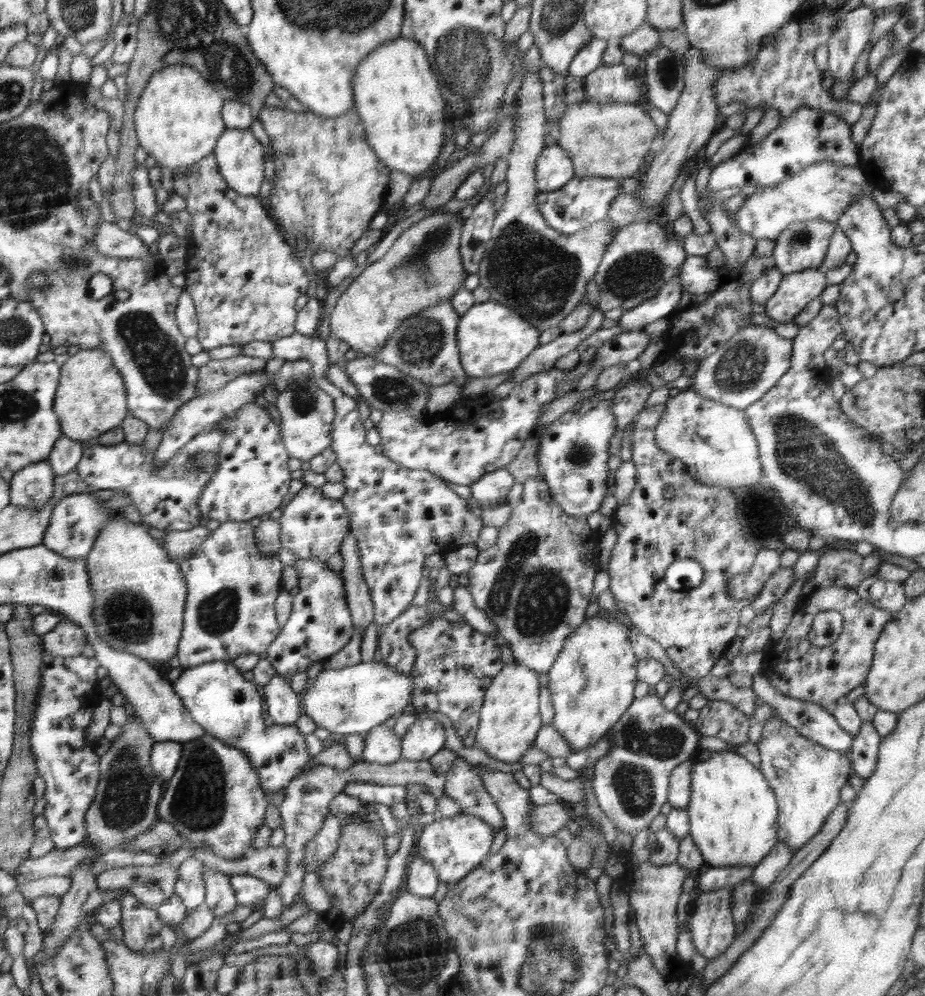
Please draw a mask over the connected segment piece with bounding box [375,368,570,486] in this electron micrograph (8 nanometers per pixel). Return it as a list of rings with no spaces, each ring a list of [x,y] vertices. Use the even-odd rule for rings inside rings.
[[[552,368],[530,376],[522,380],[512,388],[512,391],[503,400],[492,395],[487,398],[469,399],[462,397],[445,411],[429,415],[427,410],[416,413],[411,408],[402,410],[387,410],[378,424],[378,430],[383,452],[390,460],[398,461],[406,468],[414,470],[427,470],[433,475],[437,474],[448,482],[462,486],[470,486],[486,473],[494,472],[498,469],[506,468],[523,447],[525,440],[532,434],[534,428],[540,423],[541,408],[547,403],[552,403],[556,399],[556,393],[569,380],[570,371]]]

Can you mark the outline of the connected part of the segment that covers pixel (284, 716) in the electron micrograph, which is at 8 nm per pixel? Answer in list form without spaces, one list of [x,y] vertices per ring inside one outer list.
[[[274,674],[264,685],[264,703],[270,720],[276,727],[295,725],[301,715],[301,703],[296,692],[290,687],[287,676]]]

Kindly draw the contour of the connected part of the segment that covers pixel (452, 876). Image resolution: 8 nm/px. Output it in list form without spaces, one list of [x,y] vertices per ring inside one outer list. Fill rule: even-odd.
[[[460,812],[456,816],[438,818],[432,824],[426,825],[418,836],[414,852],[434,865],[440,882],[453,885],[464,879],[464,876],[467,876],[474,867],[486,860],[496,833],[480,817]]]

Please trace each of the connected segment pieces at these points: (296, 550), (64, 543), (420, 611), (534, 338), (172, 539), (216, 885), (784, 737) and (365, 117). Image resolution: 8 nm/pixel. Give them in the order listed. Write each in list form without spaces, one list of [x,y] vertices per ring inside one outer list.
[[[311,485],[296,493],[292,501],[281,511],[281,548],[289,550],[302,560],[317,558],[327,561],[341,550],[344,538],[348,538],[352,532],[351,517],[343,501],[330,498],[322,489]]]
[[[93,492],[70,495],[58,501],[53,507],[53,516],[49,522],[49,528],[45,532],[45,538],[41,542],[46,548],[61,553],[69,558],[85,558],[90,552],[96,537],[103,529],[105,522],[120,515],[120,511],[114,512],[104,508],[104,503],[94,497]]]
[[[425,606],[408,607],[393,623],[380,626],[378,630],[377,659],[382,663],[410,673],[416,660],[416,651],[410,645],[410,634],[432,622]]]
[[[495,300],[475,303],[459,318],[456,331],[459,360],[467,375],[482,378],[512,371],[539,345],[539,330]]]
[[[196,525],[194,528],[186,530],[164,530],[166,539],[163,543],[169,556],[181,564],[183,560],[190,558],[209,537],[213,525]]]
[[[212,867],[205,868],[205,905],[212,911],[214,916],[220,917],[236,908],[237,900],[229,877],[222,872],[214,872]]]
[[[770,719],[765,723],[762,738],[757,743],[757,749],[760,753],[758,767],[776,795],[778,805],[777,838],[782,843],[786,843],[794,852],[806,844],[810,837],[820,832],[830,813],[840,803],[840,789],[853,775],[851,759],[845,751],[830,750],[800,736],[782,719]]]
[[[402,36],[381,44],[366,56],[357,68],[352,80],[355,97],[354,111],[361,117],[366,132],[370,132],[370,144],[378,148],[378,156],[390,164],[390,168],[420,178],[430,174],[436,165],[449,134],[447,106],[440,94],[438,81],[430,68],[424,47],[414,39]]]

